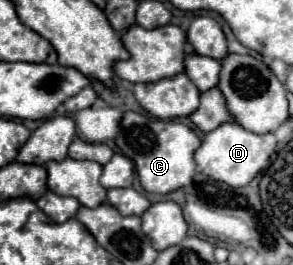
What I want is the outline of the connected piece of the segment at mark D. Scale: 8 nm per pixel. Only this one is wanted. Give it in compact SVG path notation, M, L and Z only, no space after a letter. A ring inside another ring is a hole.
M224 122L216 130L204 134L202 144L194 152L196 174L204 174L216 182L230 184L232 188L246 186L262 168L270 164L272 154L276 152L276 136L270 134L254 134L238 126L236 122Z

